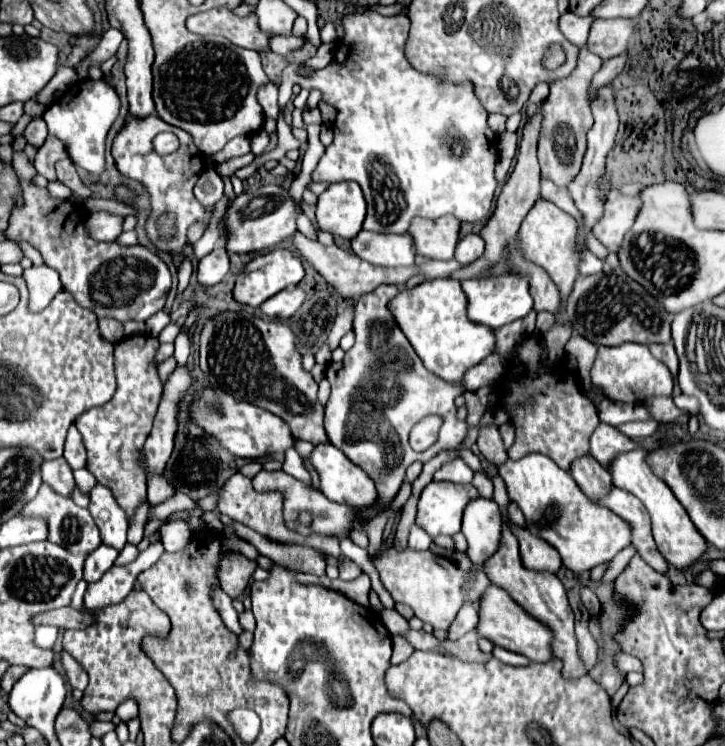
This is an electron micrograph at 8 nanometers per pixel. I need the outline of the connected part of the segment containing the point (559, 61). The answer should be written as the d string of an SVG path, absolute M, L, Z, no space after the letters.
M548 45L548 53L544 53L544 69L554 71L564 65L564 49L560 45Z

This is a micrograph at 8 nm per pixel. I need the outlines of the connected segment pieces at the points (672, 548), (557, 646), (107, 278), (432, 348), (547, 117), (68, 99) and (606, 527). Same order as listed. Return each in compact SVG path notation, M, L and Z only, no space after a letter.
M636 449L628 453L620 453L612 463L608 465L608 471L612 475L612 483L618 485L620 489L626 489L628 493L636 495L644 507L650 513L652 519L652 535L654 541L662 553L662 557L676 569L686 569L692 565L694 559L698 559L706 551L706 541L690 521L686 509L680 505L680 501L674 497L670 487L652 473L652 467L646 461L648 451L646 449Z
M502 523L502 539L500 539L500 549L486 561L484 569L490 577L490 581L502 589L508 589L508 593L536 619L544 621L552 631L554 631L554 641L552 642L552 651L554 655L564 663L562 677L564 679L578 679L586 673L582 659L578 657L577 641L574 632L574 613L568 603L568 595L564 585L554 573L540 573L526 569L520 553L518 553L518 539L508 527L508 523Z
M14 153L14 171L20 177L24 191L24 205L14 205L10 225L4 231L8 239L24 239L34 245L44 263L60 273L62 287L72 293L78 305L92 309L98 319L112 317L116 321L146 321L160 311L170 291L170 271L164 261L142 245L120 247L116 243L102 243L86 237L84 213L78 205L56 201L48 197L46 189L32 185L36 169L28 163L24 153Z
M458 279L424 281L414 289L400 291L390 301L390 311L424 367L444 381L460 381L466 369L478 365L488 355L498 353L494 329L472 323L466 313L466 303L466 293Z
M588 45L580 49L578 67L566 79L558 79L550 85L550 95L544 105L544 121L538 141L538 161L542 169L542 179L550 179L558 187L566 187L576 179L582 167L582 157L586 153L586 133L592 127L592 113L588 103L588 89L592 75L600 69L602 59L592 55Z
M84 79L80 83L74 83L72 89L68 89L62 97L58 97L48 109L46 109L46 125L48 135L60 139L74 165L86 169L90 175L102 175L106 171L106 135L120 113L120 99L112 87L106 83L94 83L90 79Z
M528 453L518 461L508 459L498 467L498 473L506 483L510 499L518 503L524 513L526 529L556 547L568 569L576 573L590 571L592 567L610 561L632 543L632 527L610 509L594 505L580 491L572 475L560 469L550 457Z

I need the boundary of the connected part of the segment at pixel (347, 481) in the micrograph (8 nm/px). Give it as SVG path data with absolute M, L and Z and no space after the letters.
M330 443L316 445L308 459L310 459L312 467L316 469L316 473L320 477L320 491L330 501L346 503L346 505L354 505L354 507L370 507L370 505L376 503L374 481L358 465L354 465L340 449L336 449L334 445L330 445Z

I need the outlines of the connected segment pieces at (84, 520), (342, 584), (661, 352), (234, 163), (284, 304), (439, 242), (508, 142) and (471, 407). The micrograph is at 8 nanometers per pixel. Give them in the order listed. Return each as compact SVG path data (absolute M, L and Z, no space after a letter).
M42 485L38 495L28 505L24 505L18 515L20 517L42 517L48 525L48 541L68 549L70 553L92 553L100 545L100 533L88 509L78 507L72 499L68 501L66 497L56 495L48 485Z
M364 572L350 582L342 581L339 578L331 580L326 575L324 577L317 577L307 573L297 573L296 580L300 583L316 583L340 591L359 605L369 607L368 594L371 589L371 581Z
M672 343L652 345L650 351L652 351L652 355L656 359L660 359L664 365L668 365L668 369L670 369L672 375L678 375L678 357L676 357L676 351L674 351L674 345Z
M251 153L239 157L234 157L221 164L216 164L215 171L221 177L230 177L238 169L249 165L254 159L255 155L251 155Z
M292 287L292 289L280 291L280 293L276 293L276 297L270 297L268 301L264 301L264 305L260 305L260 309L274 319L288 319L300 309L304 299L306 299L306 291L300 287Z
M444 215L436 221L414 219L410 225L410 235L414 239L416 253L426 259L448 261L454 259L454 249L458 245L460 221L452 215Z
M504 131L498 138L497 149L499 156L513 159L516 155L516 141L518 141L516 133Z
M465 391L464 399L466 399L466 407L468 407L468 417L466 417L468 427L474 427L474 425L478 425L480 417L484 415L484 407L480 405L480 401L473 391Z

